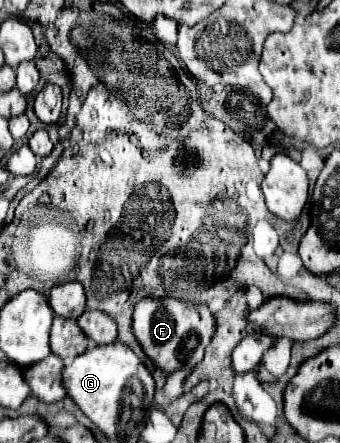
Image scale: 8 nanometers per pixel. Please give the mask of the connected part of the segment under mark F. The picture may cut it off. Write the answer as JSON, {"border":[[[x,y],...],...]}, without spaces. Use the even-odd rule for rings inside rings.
{"border":[[[146,297],[134,309],[132,329],[146,355],[164,371],[172,373],[182,367],[194,369],[214,335],[214,313],[204,303],[190,303],[174,297]]]}

